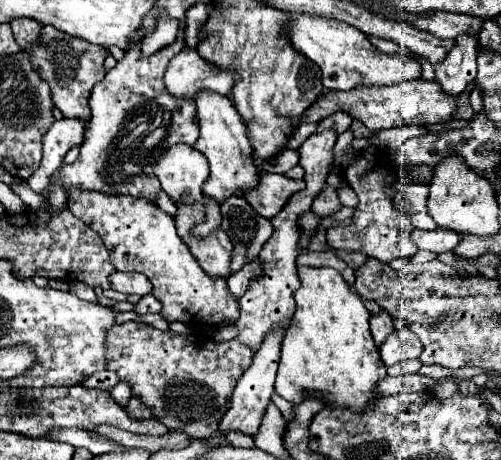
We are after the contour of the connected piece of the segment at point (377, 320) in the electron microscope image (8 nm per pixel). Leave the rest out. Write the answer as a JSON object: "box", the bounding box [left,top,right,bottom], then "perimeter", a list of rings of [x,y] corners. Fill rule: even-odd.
{"box":[370,309,394,345],"perimeter":[[[382,309],[378,315],[370,317],[370,329],[372,329],[372,337],[376,345],[382,345],[382,341],[394,331],[394,319],[390,317],[390,313]]]}

